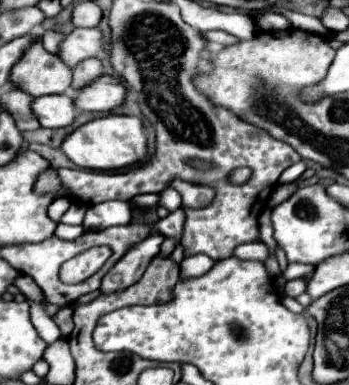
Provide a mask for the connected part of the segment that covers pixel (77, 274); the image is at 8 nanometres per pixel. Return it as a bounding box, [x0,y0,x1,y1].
[59,247,112,283]

